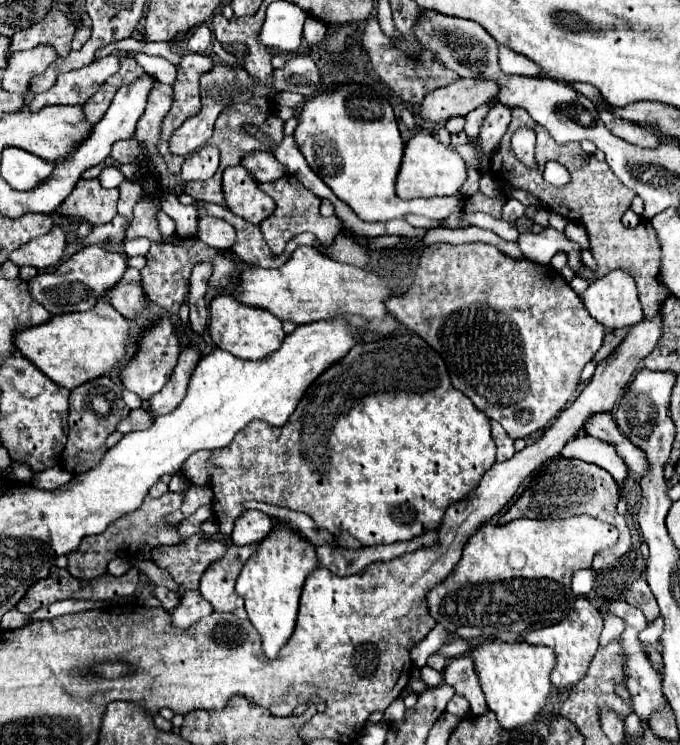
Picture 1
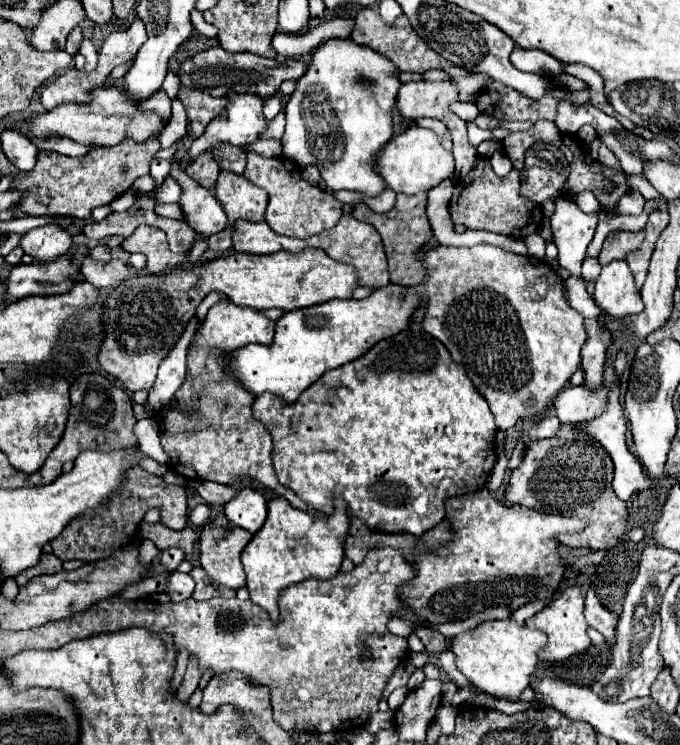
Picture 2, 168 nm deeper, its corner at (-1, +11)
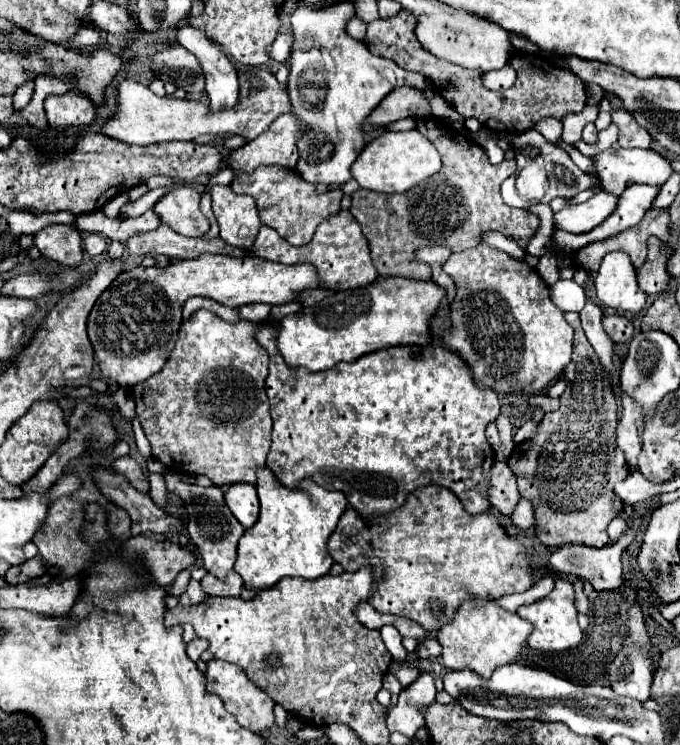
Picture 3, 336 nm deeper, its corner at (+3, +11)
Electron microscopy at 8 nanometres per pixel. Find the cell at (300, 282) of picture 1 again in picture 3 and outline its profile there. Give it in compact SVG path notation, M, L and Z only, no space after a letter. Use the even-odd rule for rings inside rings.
M204 253L198 259L180 259L170 261L166 267L134 267L130 271L120 273L114 283L98 297L96 305L88 317L88 337L98 357L100 369L104 377L114 379L120 387L132 387L140 381L146 381L154 373L158 373L170 351L176 343L176 333L180 329L182 305L188 297L216 297L226 307L240 307L248 303L268 303L268 305L282 305L296 301L296 295L302 289L318 287L318 275L312 265L280 265L270 263L260 257L226 257L226 255L210 255Z

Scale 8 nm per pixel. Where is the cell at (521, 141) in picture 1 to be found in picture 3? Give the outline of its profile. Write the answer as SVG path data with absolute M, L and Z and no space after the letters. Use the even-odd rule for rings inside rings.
M402 9L398 15L390 19L372 21L368 25L364 43L372 53L394 61L404 71L414 71L424 75L436 87L436 91L462 115L462 119L476 117L484 127L492 131L522 133L532 129L544 117L562 119L562 115L570 111L578 113L586 105L586 85L572 71L552 67L552 63L546 63L538 55L514 53L508 59L508 65L512 65L518 73L516 83L506 91L494 93L482 85L480 69L464 69L460 65L434 57L420 45L420 41L414 35L414 29L416 29L416 17L410 11Z

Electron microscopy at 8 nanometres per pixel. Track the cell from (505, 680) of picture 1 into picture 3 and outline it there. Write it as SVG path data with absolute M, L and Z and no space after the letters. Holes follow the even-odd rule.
M470 595L454 613L452 621L438 629L436 639L442 645L440 663L446 669L464 669L470 667L482 677L490 677L492 669L512 663L522 647L526 645L528 633L532 633L532 625L522 619L518 613L510 613L502 609L496 601L486 601Z

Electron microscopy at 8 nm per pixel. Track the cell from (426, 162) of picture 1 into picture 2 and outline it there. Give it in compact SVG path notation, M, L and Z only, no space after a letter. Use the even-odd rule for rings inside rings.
M410 127L404 133L396 135L382 151L380 157L376 157L376 171L384 175L386 185L404 195L414 195L420 191L430 191L444 179L452 177L454 173L454 157L450 151L446 151L436 137L434 131L424 127Z

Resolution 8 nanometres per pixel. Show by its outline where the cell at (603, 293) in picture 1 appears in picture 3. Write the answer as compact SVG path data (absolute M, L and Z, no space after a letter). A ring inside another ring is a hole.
M608 253L596 275L598 299L612 309L640 313L646 307L646 293L638 287L636 269L626 253Z

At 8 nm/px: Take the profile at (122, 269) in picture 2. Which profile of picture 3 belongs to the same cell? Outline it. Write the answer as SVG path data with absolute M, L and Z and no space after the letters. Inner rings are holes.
M52 225L44 227L40 233L34 235L34 245L40 253L52 261L62 265L80 265L82 263L82 237L76 227L70 225Z

